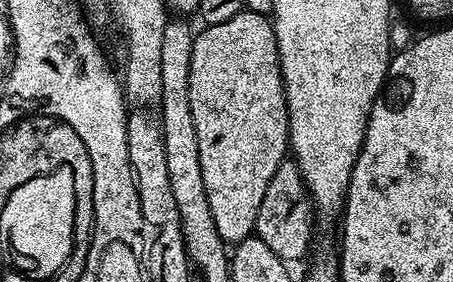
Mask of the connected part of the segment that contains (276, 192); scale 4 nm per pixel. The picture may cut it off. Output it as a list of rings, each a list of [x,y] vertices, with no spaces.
[[[286,157],[282,165],[278,165],[274,177],[270,177],[270,185],[266,185],[262,206],[258,209],[255,238],[266,241],[268,248],[281,261],[295,265],[304,254],[309,254],[308,246],[312,243],[312,226],[315,225],[316,219],[318,220],[318,215],[314,210],[312,195],[304,184],[302,173],[295,159]]]

